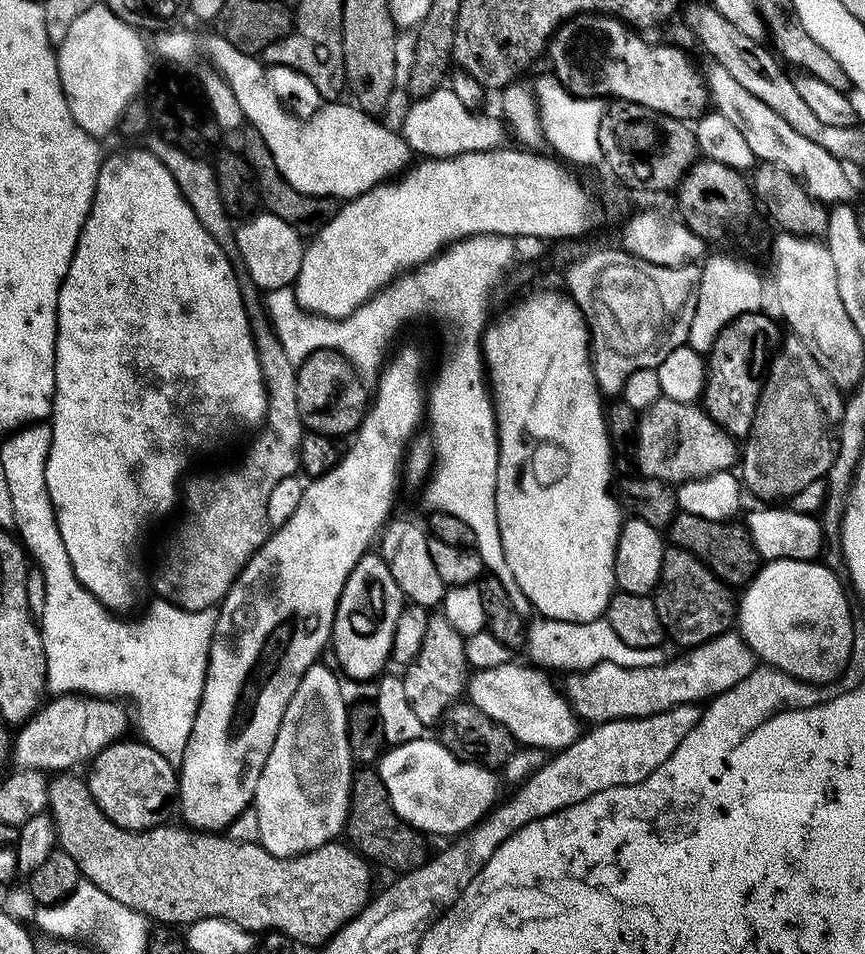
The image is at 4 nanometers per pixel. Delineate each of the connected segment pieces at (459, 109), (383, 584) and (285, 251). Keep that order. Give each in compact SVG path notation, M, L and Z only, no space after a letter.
M443 86L428 97L412 100L408 105L408 113L404 116L402 135L413 153L421 152L424 158L451 158L470 154L471 152L485 152L491 148L503 145L505 123L497 117L479 116L479 111L468 108L452 92L451 87Z
M369 550L350 570L350 578L342 586L342 594L338 598L336 617L332 627L331 651L336 651L336 660L340 663L339 671L351 681L369 682L375 681L381 675L380 667L389 663L392 655L392 643L394 642L394 626L398 626L398 618L402 614L406 597L404 591L394 582L394 574L390 570L387 560L379 551Z
M267 210L257 211L245 220L248 221L241 228L239 225L235 234L236 252L248 271L247 279L265 293L295 285L306 247L305 241L300 241L301 233L298 229L290 226L290 222L282 222L282 218Z

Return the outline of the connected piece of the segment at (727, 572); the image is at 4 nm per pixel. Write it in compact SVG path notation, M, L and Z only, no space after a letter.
M677 511L676 517L672 519L667 529L666 536L675 547L697 556L708 567L708 571L729 586L735 586L735 584L747 586L762 567L761 558L754 550L747 531L741 525L739 528L736 522L698 518L689 512Z

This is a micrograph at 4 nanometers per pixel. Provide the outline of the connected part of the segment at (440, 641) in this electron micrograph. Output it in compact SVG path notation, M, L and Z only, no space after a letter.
M429 615L426 638L422 638L422 650L418 650L418 658L414 658L414 662L405 665L401 675L405 697L423 727L435 727L446 709L465 691L468 665L464 657L464 642L465 637L454 626L450 626L444 615Z

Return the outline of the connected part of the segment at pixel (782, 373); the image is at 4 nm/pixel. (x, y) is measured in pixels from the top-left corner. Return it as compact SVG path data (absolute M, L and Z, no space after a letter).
M785 335L767 365L766 375L760 385L754 422L742 444L742 480L747 491L749 488L752 492L773 492L776 496L791 498L815 480L825 479L835 462L845 401L841 389L837 388L830 374L826 374L826 370L822 370L822 366L814 362L814 354L806 350L806 346L797 336Z

